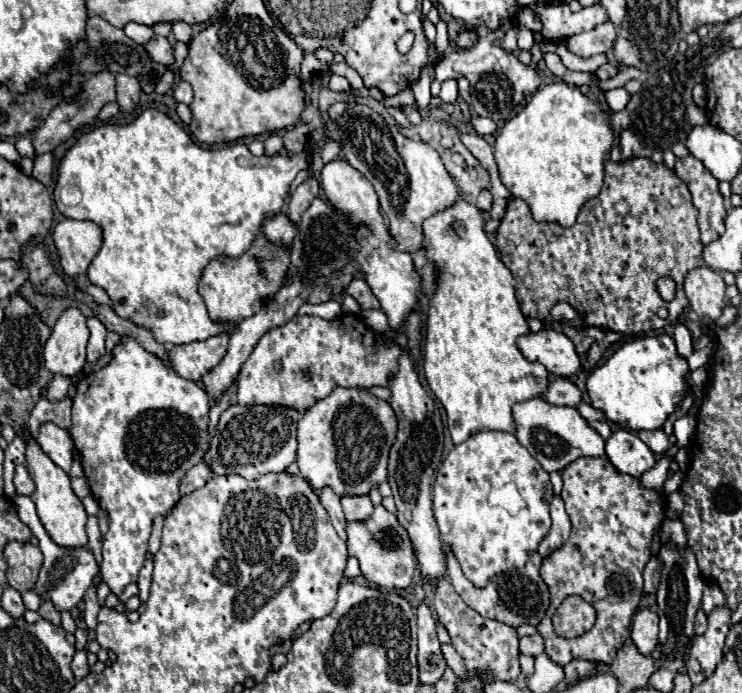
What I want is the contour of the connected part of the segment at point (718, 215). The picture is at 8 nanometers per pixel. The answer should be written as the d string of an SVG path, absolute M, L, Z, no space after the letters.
M678 158L674 172L688 184L694 206L698 210L700 224L700 240L702 244L710 244L724 232L724 216L726 210L722 206L722 194L718 190L718 180L694 158Z

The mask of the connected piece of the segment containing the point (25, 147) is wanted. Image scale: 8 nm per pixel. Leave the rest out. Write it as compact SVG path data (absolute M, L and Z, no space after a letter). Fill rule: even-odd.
M20 136L20 138L14 142L14 146L16 146L16 150L18 150L18 154L20 154L20 156L28 156L28 158L32 158L32 156L34 156L34 148L32 148L30 138Z

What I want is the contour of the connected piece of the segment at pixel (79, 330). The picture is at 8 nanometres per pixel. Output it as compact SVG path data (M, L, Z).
M68 308L52 328L52 334L44 346L44 360L52 374L74 376L82 370L86 360L86 344L90 332L86 328L86 316L80 308Z

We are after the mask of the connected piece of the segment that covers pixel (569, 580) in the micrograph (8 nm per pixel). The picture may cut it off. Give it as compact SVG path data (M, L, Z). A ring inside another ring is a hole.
M580 458L572 464L568 464L568 468L562 470L562 480L564 480L562 500L566 504L566 514L570 516L570 522L572 522L572 532L570 532L570 538L560 548L556 548L552 554L548 554L542 560L540 576L550 590L550 606L548 606L544 618L540 620L540 624L536 626L536 630L542 634L542 638L546 642L548 658L552 662L556 662L558 666L566 666L572 660L572 656L584 656L586 660L610 664L616 658L616 652L622 648L622 644L630 638L630 622L638 610L638 604L640 604L640 598L644 592L642 590L642 570L650 558L650 540L652 540L654 530L658 528L660 520L664 518L662 490L642 488L634 476L616 472L616 468L610 462L606 462L604 458ZM570 594L582 596L588 604L592 604L596 608L598 616L596 616L596 624L590 632L586 632L578 638L566 640L566 638L560 638L554 634L552 614L556 612L560 602Z

